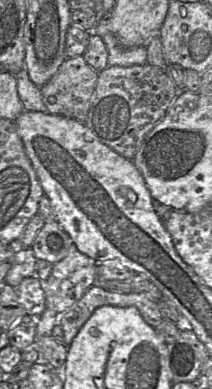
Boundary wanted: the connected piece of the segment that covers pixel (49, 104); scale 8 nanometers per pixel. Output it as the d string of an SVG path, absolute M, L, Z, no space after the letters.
M83 56L67 57L56 74L40 88L46 112L85 123L98 75Z

